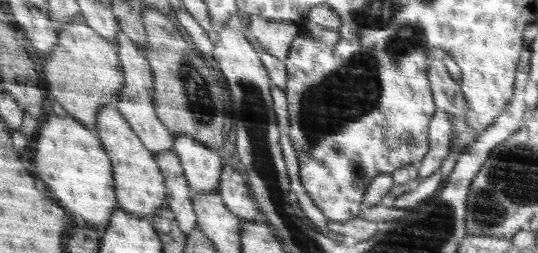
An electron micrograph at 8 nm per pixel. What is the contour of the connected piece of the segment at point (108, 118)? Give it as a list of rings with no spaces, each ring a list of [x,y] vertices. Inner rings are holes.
[[[117,105],[104,106],[103,111],[99,113],[97,124],[99,127],[96,131],[99,134],[99,138],[103,142],[106,152],[111,158],[112,166],[114,167],[116,194],[119,207],[136,217],[149,218],[149,215],[153,211],[165,207],[164,203],[167,196],[166,186],[164,185],[164,176],[161,174],[160,169],[156,164],[155,154],[143,144],[135,131],[131,129],[127,119],[119,113]]]

